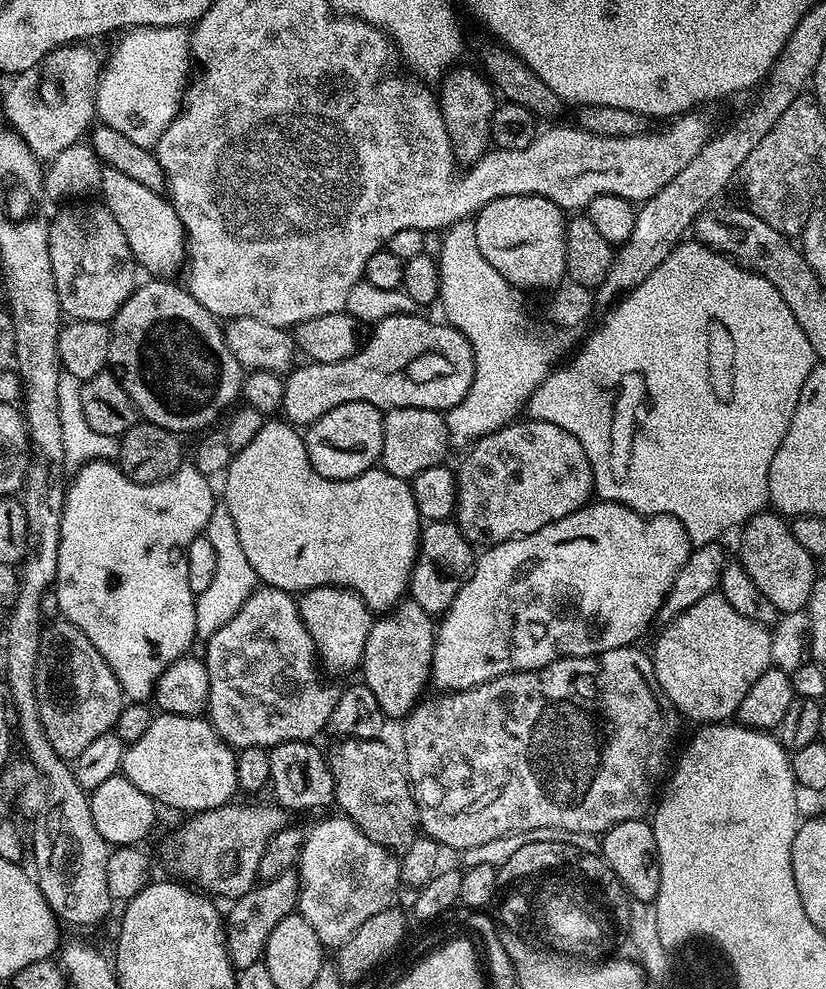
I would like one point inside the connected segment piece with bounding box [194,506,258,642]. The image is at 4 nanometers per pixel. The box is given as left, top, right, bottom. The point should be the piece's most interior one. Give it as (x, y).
(234, 580)

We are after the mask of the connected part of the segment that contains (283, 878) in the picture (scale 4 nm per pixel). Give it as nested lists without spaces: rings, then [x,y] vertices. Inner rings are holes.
[[[295,871],[278,874],[278,878],[257,883],[246,894],[231,901],[232,909],[226,912],[224,937],[232,967],[239,970],[261,963],[264,947],[282,918],[293,915],[300,903],[300,878]]]

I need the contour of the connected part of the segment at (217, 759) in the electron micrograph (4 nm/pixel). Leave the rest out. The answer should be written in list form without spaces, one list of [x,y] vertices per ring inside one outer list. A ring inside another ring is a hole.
[[[160,712],[153,715],[146,734],[125,747],[122,775],[157,805],[165,804],[187,814],[209,812],[229,803],[237,794],[236,758],[234,749],[204,716]]]

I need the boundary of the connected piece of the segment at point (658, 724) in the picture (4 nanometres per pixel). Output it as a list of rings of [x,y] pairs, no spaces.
[[[640,646],[606,650],[597,656],[564,656],[561,660],[529,672],[507,672],[504,676],[482,682],[465,692],[444,692],[437,700],[427,700],[417,704],[403,721],[405,724],[402,745],[406,762],[409,763],[409,782],[416,800],[417,818],[423,835],[429,836],[445,849],[456,848],[455,850],[482,846],[485,842],[494,842],[494,838],[499,836],[539,828],[603,834],[616,824],[647,817],[658,789],[669,775],[670,765],[674,760],[672,751],[676,748],[676,739],[680,736],[680,724],[682,725],[680,713],[676,711],[670,698],[666,698],[662,686],[658,686],[651,655],[645,649],[643,652]]]

